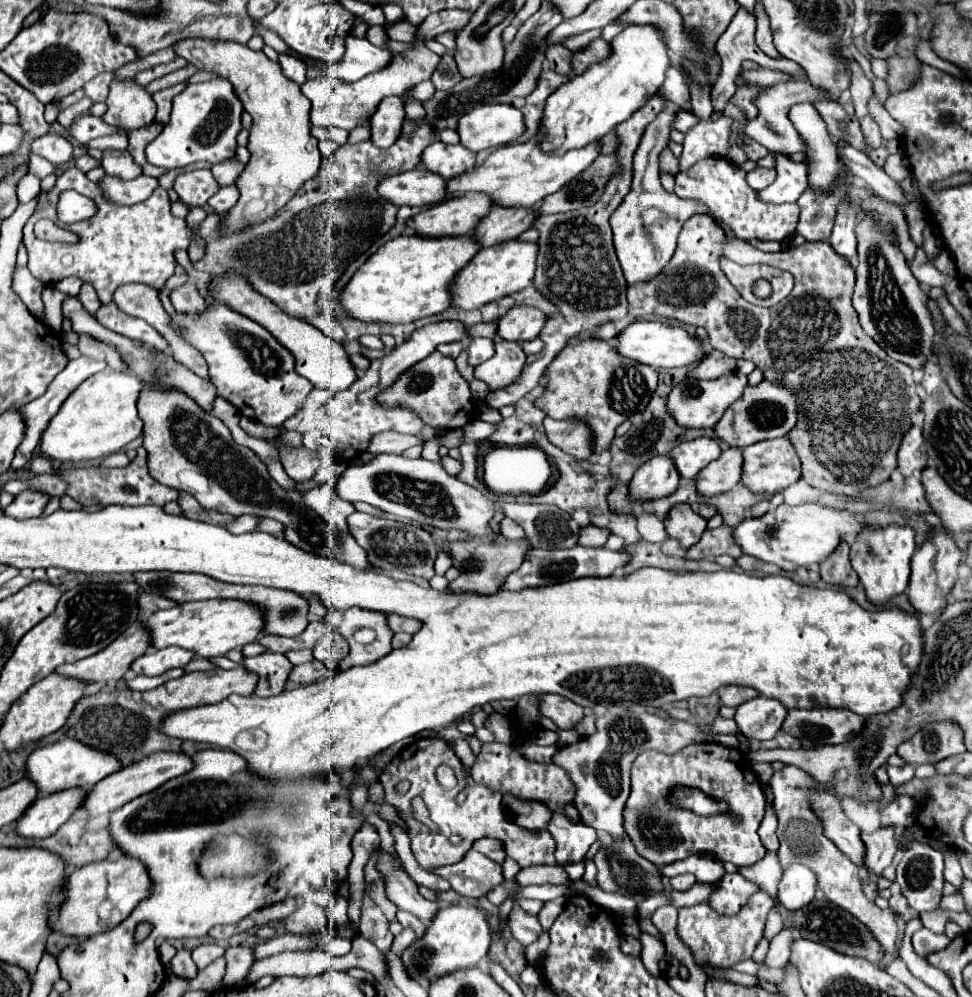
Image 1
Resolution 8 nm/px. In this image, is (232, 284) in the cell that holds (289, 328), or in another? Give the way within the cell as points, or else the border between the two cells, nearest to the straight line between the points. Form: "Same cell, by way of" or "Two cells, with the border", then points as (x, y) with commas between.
Same cell, by way of (260, 307)

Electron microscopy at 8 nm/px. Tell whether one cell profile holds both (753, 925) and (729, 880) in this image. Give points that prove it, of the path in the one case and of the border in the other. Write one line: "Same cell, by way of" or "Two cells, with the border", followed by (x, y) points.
Two cells, with the border (707, 902), (718, 914), (733, 916), (741, 910), (741, 907), (748, 901), (748, 898), (758, 892), (759, 889)

